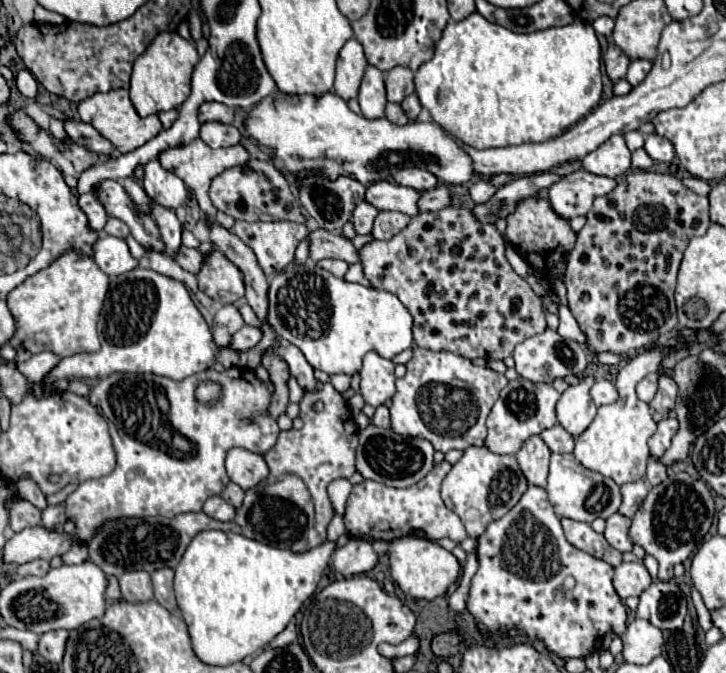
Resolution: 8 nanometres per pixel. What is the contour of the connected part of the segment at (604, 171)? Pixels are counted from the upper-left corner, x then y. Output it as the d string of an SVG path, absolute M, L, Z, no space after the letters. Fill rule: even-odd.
M612 135L596 151L582 159L582 169L594 175L620 177L630 169L630 149L622 135Z

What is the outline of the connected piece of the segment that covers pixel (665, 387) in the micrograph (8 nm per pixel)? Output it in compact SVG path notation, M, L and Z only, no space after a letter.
M660 375L658 393L656 393L656 397L650 401L650 407L656 409L656 411L662 413L662 415L668 415L668 413L674 409L676 393L678 393L676 383L674 383L668 375Z

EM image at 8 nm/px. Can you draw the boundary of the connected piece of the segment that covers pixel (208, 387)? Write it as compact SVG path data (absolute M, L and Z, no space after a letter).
M200 383L198 391L196 391L196 397L198 401L204 401L204 403L214 403L218 399L220 391L218 391L218 385L214 383Z

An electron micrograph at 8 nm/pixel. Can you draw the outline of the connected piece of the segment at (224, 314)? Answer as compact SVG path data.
M224 305L218 309L214 315L214 325L212 325L212 337L218 347L230 347L232 337L238 331L238 323L244 323L242 315L234 305Z

